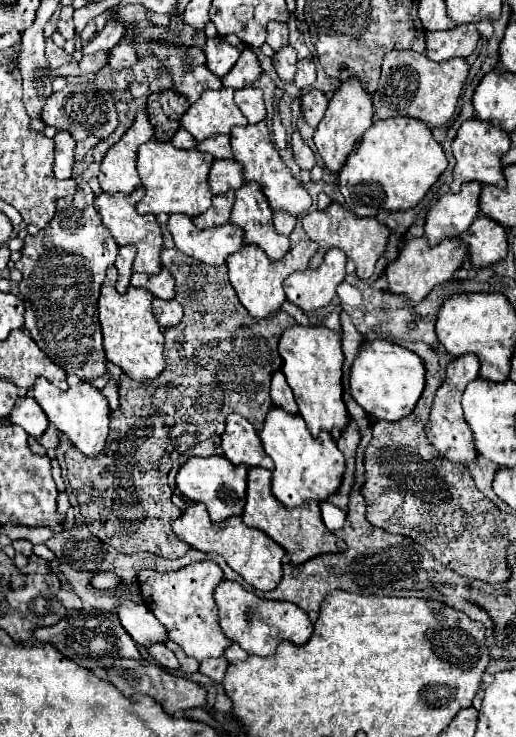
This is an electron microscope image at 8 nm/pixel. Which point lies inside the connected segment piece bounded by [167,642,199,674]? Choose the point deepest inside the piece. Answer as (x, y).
(188, 665)

